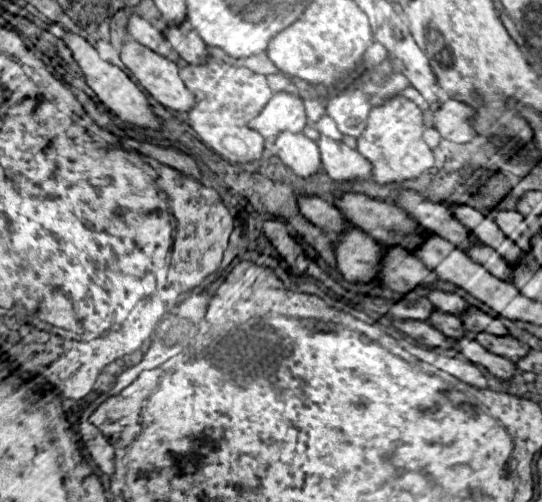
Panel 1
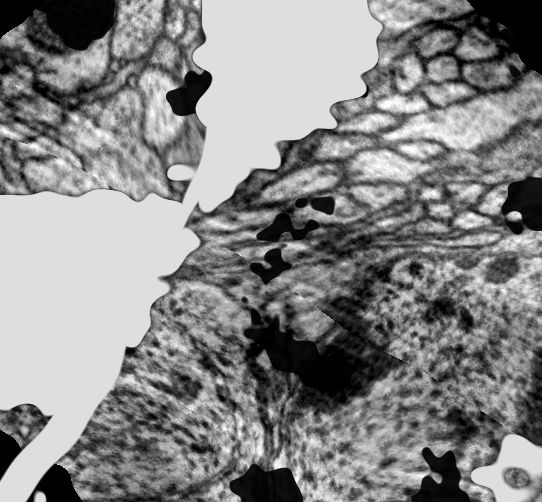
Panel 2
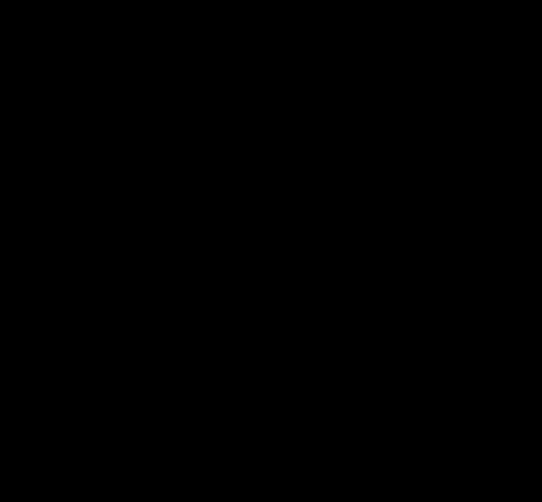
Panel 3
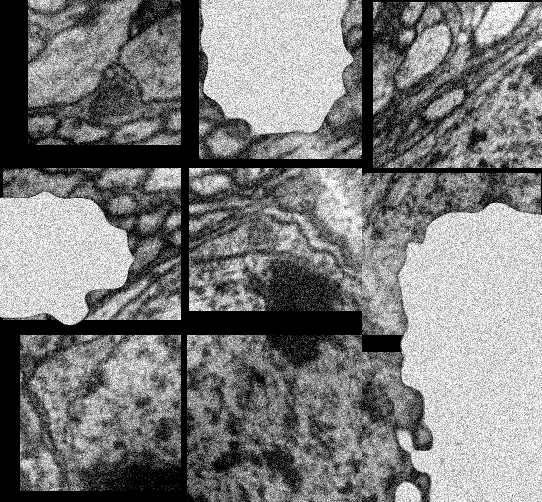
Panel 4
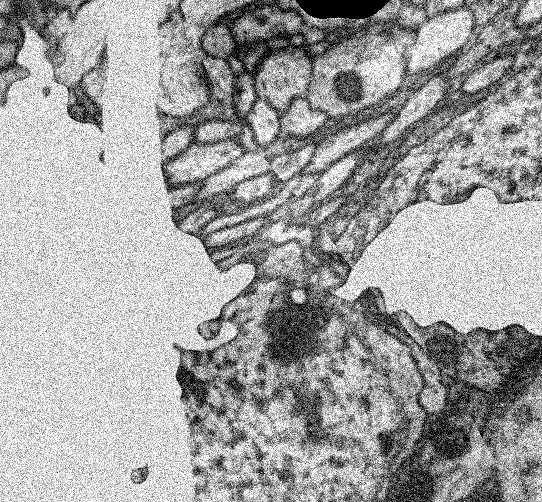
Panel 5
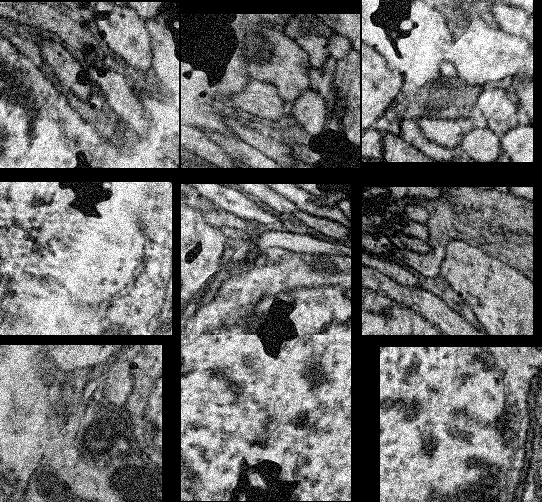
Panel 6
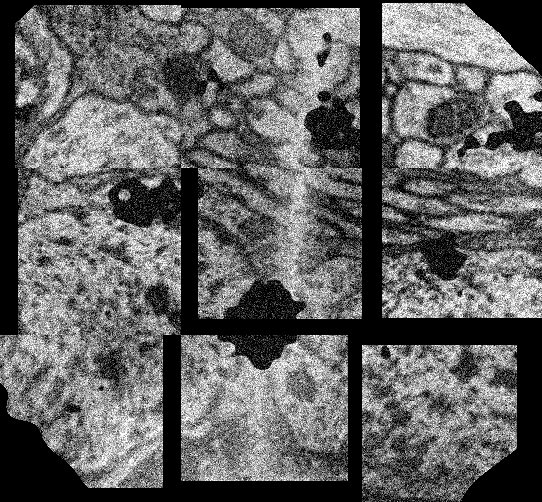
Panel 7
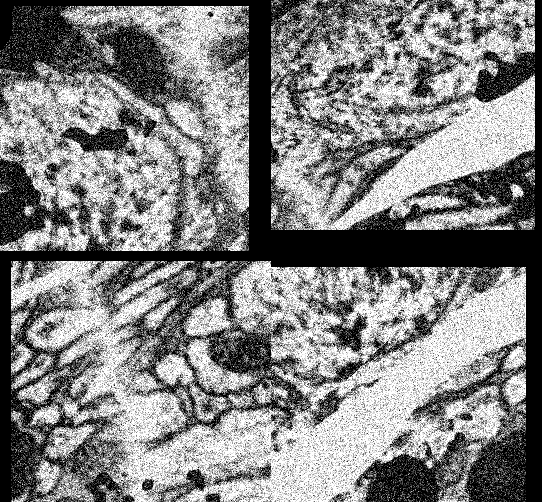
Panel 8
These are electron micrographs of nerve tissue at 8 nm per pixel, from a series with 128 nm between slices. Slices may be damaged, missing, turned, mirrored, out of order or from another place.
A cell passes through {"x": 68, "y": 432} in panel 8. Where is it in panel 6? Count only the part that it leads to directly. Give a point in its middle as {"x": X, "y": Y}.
{"x": 452, "y": 133}

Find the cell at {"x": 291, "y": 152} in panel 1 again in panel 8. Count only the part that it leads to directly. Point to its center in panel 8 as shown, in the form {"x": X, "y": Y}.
{"x": 207, "y": 317}

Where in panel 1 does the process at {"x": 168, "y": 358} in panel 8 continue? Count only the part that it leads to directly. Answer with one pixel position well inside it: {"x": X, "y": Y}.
{"x": 339, "y": 162}

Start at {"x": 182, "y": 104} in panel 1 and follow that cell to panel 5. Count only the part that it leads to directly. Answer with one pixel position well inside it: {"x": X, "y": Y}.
{"x": 439, "y": 38}

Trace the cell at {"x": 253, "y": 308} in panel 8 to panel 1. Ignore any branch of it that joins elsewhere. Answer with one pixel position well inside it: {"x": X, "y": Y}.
{"x": 229, "y": 95}

